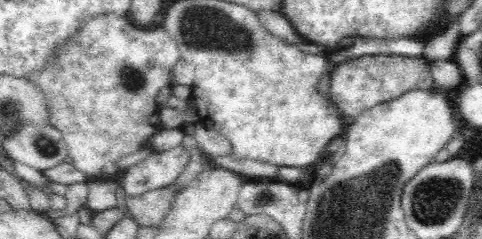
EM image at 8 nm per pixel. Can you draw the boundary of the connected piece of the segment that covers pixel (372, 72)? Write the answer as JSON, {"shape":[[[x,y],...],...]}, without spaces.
{"shape":[[[375,54],[361,57],[348,57],[348,59],[337,64],[330,73],[330,99],[339,111],[344,122],[354,122],[356,118],[370,110],[372,106],[378,106],[382,102],[390,102],[404,96],[404,92],[412,89],[436,89],[430,72],[429,61],[422,57],[404,57],[398,55]]]}

